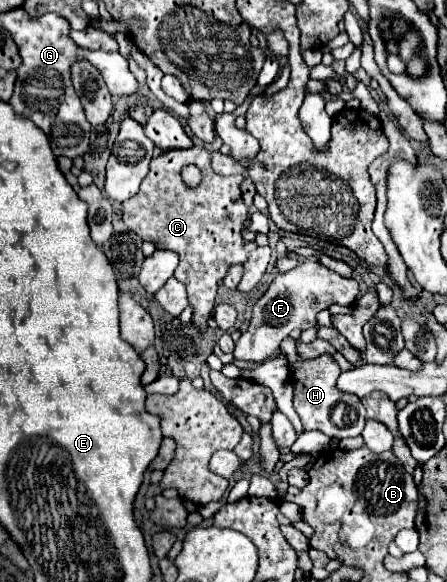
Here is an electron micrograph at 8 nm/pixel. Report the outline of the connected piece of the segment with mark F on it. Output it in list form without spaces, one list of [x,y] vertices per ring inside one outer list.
[[[305,260],[289,272],[279,272],[271,282],[271,286],[267,288],[267,292],[255,302],[249,328],[241,334],[241,338],[235,344],[235,352],[233,352],[235,360],[247,360],[259,364],[279,352],[279,342],[285,340],[291,334],[291,330],[317,328],[319,338],[331,342],[337,348],[337,352],[341,352],[351,364],[355,364],[361,358],[361,352],[357,352],[357,348],[347,344],[345,336],[341,336],[337,330],[319,326],[317,312],[329,308],[331,304],[351,306],[353,300],[357,300],[357,294],[359,288],[353,278],[343,278],[315,260]]]

